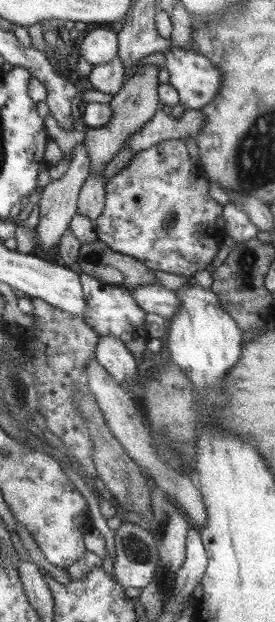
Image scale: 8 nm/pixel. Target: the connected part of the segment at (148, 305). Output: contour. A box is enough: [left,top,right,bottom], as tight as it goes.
[132,282,179,319]

